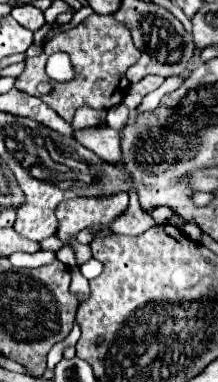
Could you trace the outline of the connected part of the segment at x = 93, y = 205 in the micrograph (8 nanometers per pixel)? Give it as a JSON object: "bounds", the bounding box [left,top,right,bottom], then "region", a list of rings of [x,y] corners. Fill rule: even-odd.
{"bounds":[56,195,128,265],"region":[[[112,195],[112,199],[72,199],[62,201],[56,209],[56,217],[60,221],[58,237],[74,249],[76,265],[84,265],[92,259],[90,249],[86,249],[82,243],[76,240],[78,231],[84,227],[90,227],[94,223],[110,223],[118,215],[122,215],[128,207],[128,195]]]}

